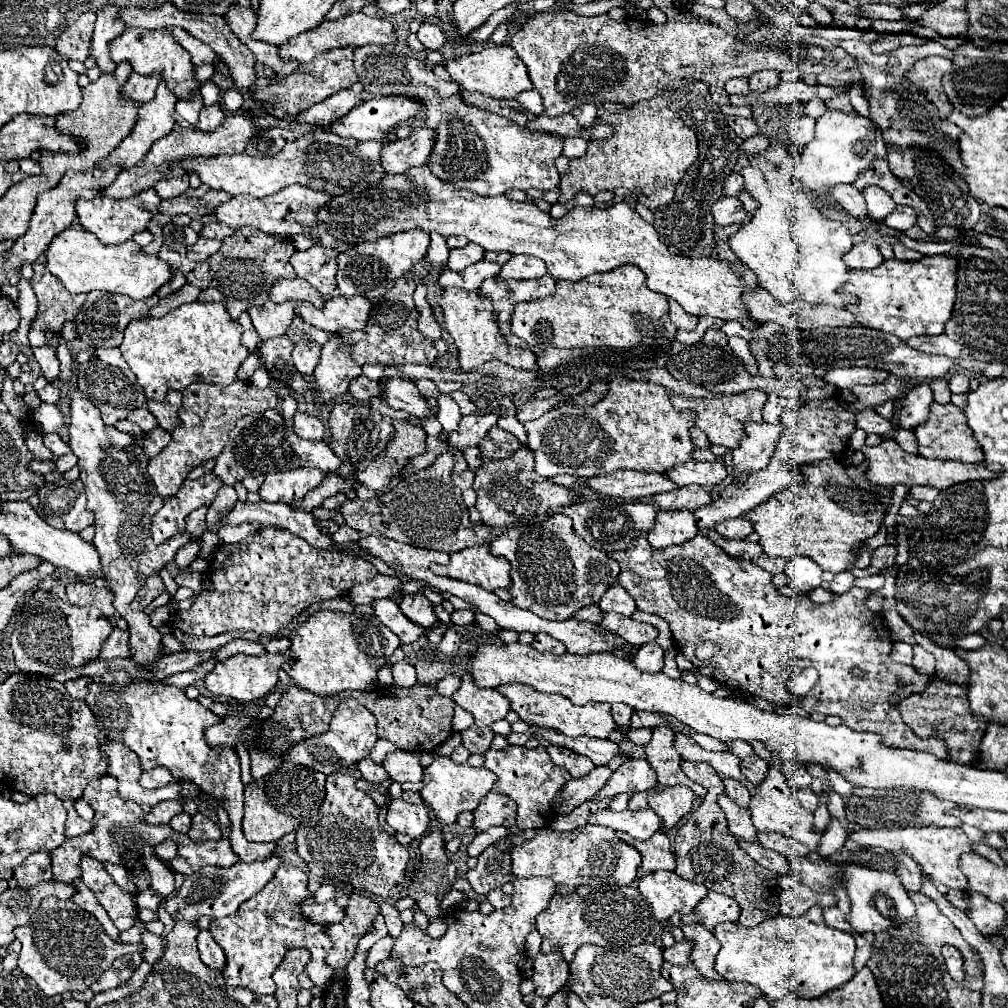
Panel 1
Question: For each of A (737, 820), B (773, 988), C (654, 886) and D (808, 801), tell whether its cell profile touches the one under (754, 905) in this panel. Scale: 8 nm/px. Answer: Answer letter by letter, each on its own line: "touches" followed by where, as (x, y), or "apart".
A: touches (725, 816)
B: touches (758, 923)
C: touches (691, 880)
D: apart

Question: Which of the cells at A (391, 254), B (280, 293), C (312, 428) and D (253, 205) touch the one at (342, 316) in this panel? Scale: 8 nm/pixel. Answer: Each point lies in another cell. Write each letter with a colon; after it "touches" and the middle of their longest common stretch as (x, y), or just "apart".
A: touches (357, 295)
B: touches (313, 303)
C: apart
D: apart

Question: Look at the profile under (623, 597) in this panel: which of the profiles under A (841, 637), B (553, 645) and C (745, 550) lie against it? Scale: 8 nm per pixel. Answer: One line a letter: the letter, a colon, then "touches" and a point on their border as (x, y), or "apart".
A: touches (628, 593)
B: apart
C: apart

